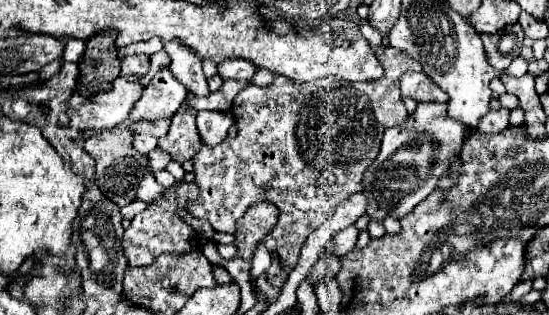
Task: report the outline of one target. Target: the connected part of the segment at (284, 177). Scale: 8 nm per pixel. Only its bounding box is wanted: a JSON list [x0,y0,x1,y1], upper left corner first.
[187,46,421,288]

